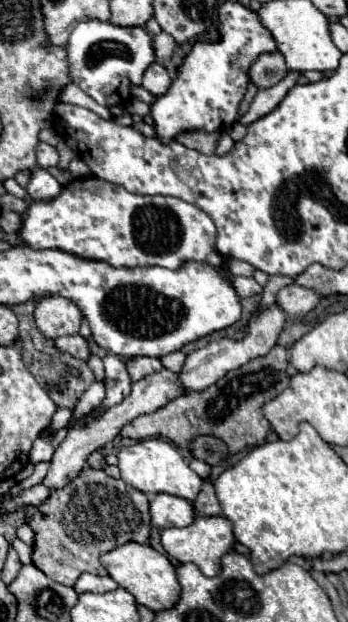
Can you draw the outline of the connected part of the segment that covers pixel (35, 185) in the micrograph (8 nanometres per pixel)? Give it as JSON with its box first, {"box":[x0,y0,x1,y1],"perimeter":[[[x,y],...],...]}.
{"box":[26,167,62,199],"perimeter":[[[42,167],[32,171],[28,187],[26,187],[30,199],[52,199],[60,193],[60,189],[62,189],[62,185]]]}

